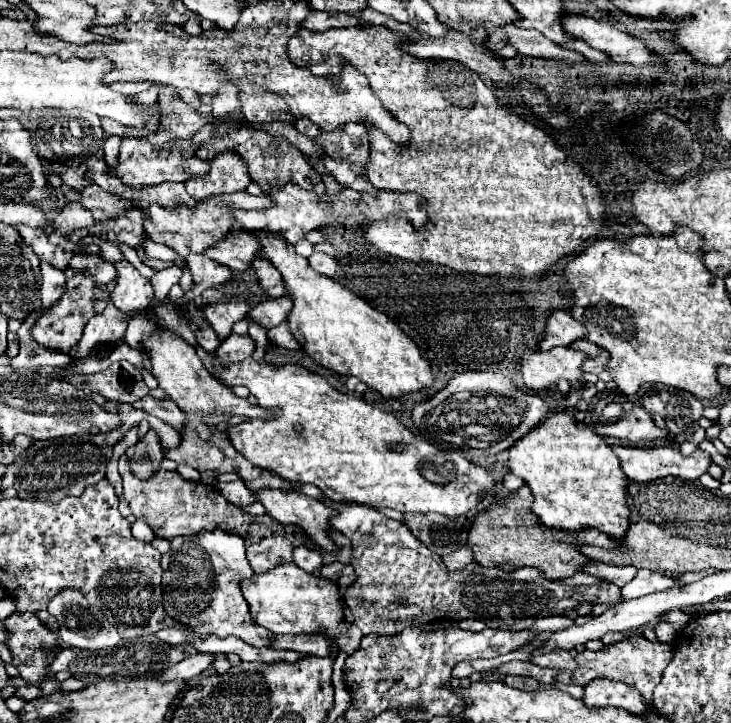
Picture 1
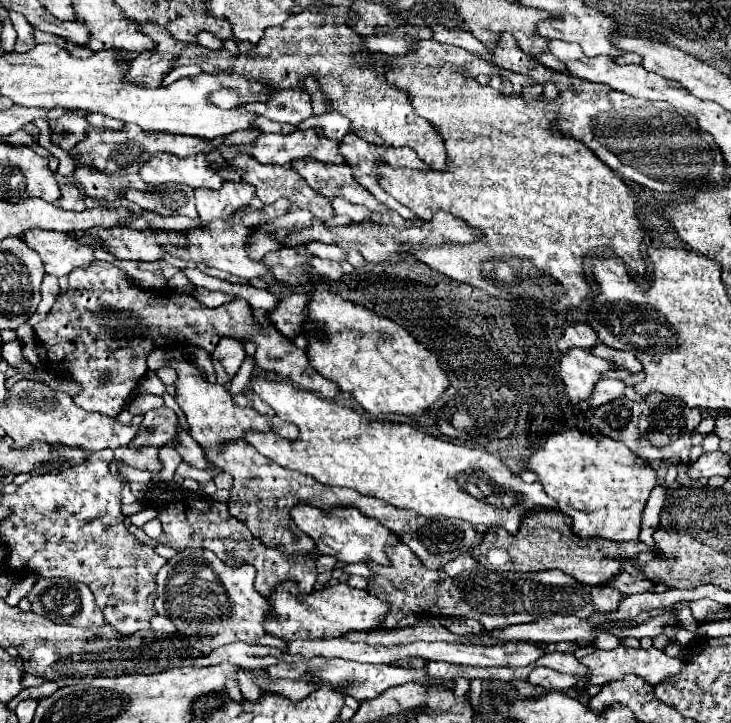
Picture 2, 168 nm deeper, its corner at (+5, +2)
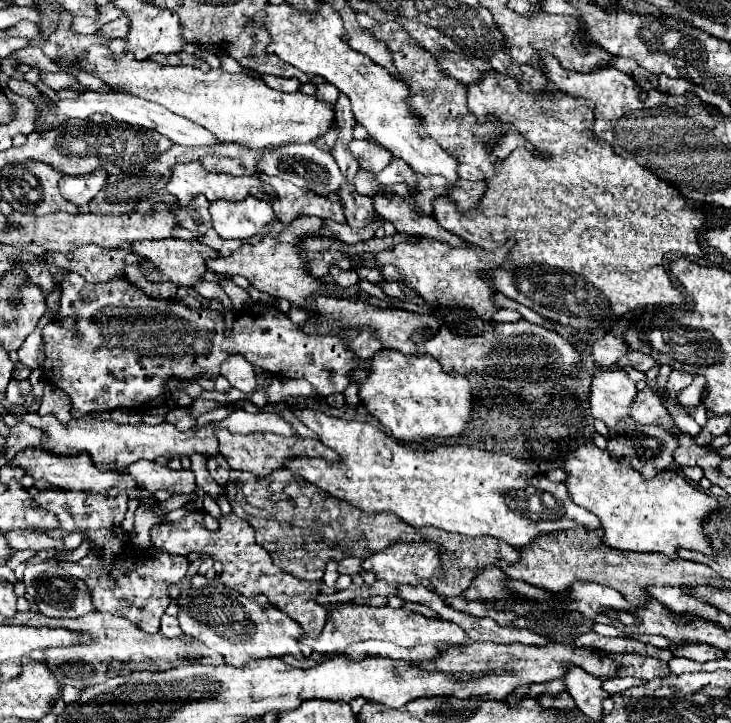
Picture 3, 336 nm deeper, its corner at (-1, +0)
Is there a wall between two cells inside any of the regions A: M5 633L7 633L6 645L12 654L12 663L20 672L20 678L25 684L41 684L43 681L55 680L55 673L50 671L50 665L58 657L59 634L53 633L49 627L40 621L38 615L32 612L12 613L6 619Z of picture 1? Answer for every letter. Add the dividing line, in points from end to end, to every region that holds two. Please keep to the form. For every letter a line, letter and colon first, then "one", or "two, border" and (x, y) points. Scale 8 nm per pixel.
A: one

